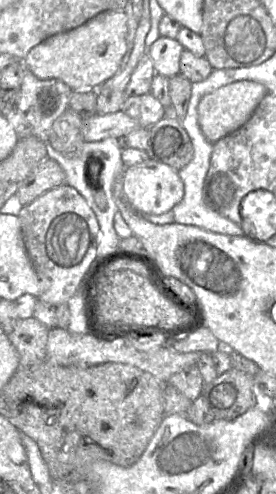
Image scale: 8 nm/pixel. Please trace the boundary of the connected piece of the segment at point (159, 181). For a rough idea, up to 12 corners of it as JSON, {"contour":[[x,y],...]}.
{"contour":[[148,159],[123,171],[143,214],[172,211],[184,196],[174,168]]}

